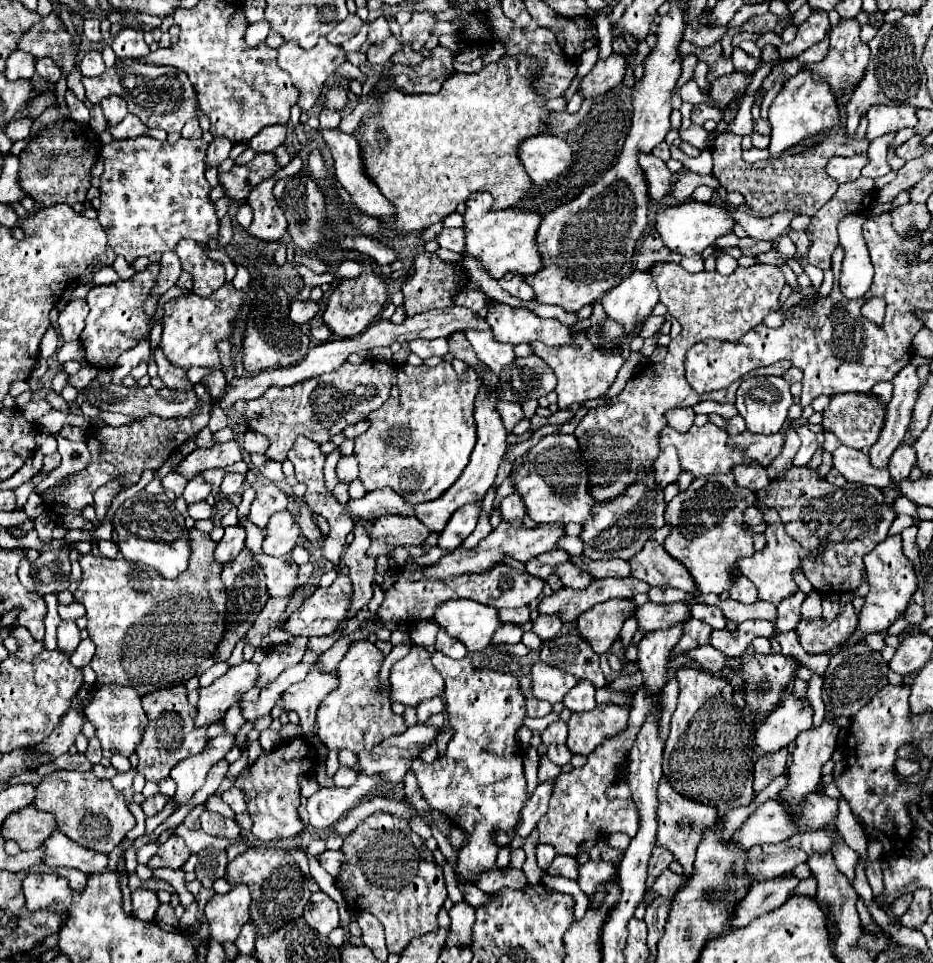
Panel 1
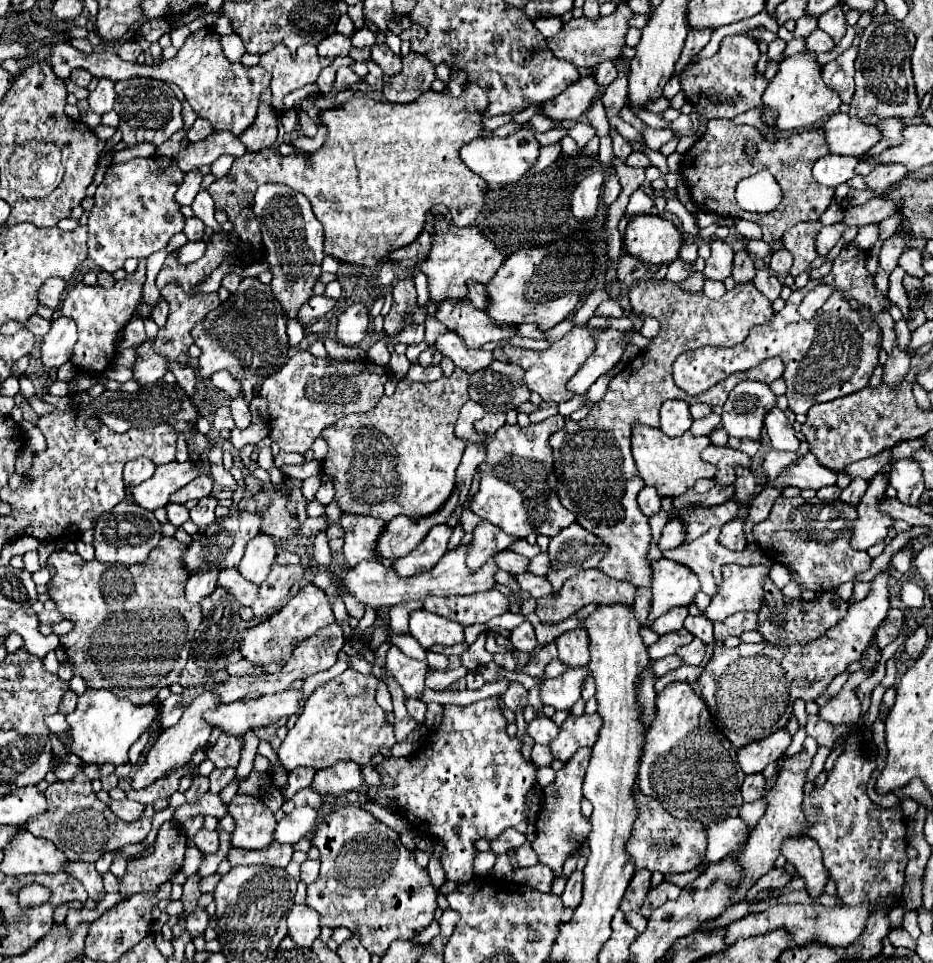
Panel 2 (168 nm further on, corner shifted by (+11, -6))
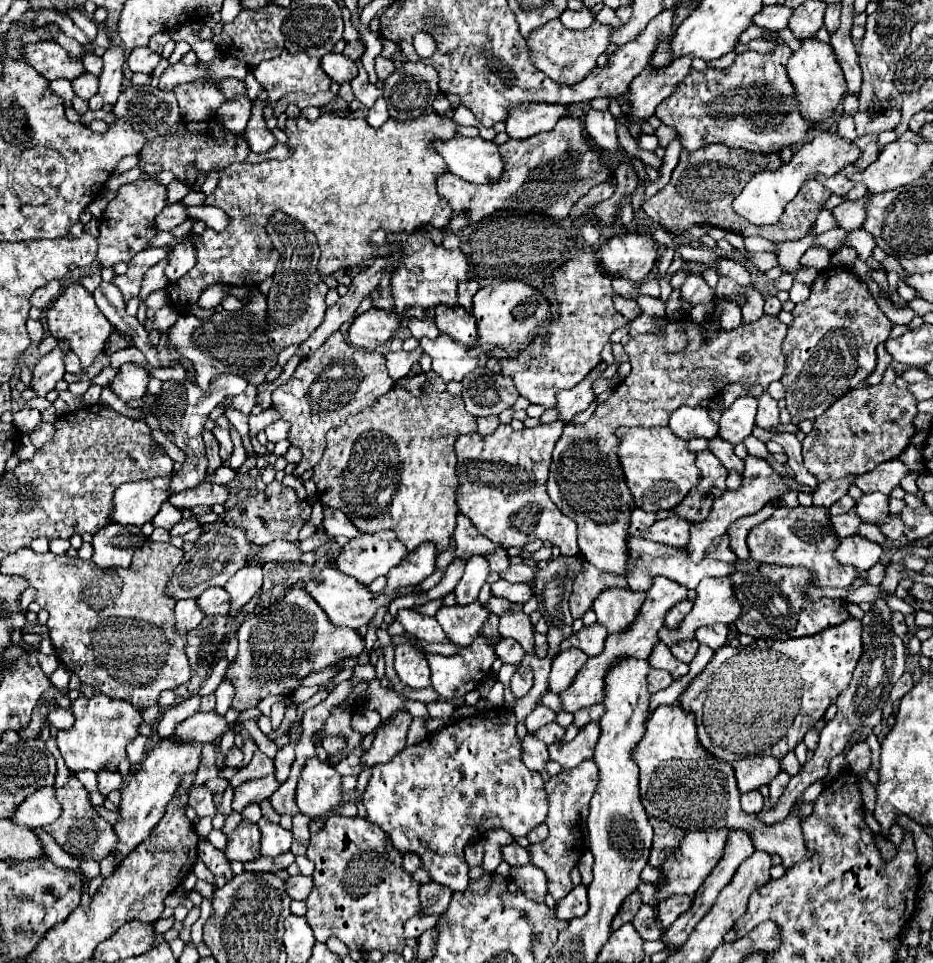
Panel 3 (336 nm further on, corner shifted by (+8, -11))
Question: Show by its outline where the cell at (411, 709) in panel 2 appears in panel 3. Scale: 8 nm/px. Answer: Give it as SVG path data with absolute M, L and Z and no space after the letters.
M400 710L392 724L380 726L376 730L376 738L374 738L370 750L360 758L362 764L374 766L374 764L392 760L404 748L404 740L406 740L410 724L412 724L412 714L406 710Z

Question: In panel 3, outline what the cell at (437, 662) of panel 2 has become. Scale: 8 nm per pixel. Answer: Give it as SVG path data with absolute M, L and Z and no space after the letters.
M479 635L470 646L464 646L454 656L440 656L440 654L426 654L426 660L432 670L432 686L440 694L440 698L458 698L466 692L478 688L478 684L486 681L494 662L494 646L488 642L486 636Z

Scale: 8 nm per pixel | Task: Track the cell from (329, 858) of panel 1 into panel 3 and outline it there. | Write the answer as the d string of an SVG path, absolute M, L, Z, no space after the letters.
M294 876L286 880L286 892L292 900L306 900L306 896L310 894L310 888L314 886L312 876Z

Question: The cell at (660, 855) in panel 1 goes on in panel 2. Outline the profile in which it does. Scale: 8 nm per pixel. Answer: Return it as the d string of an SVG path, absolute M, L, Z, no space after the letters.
M637 869L635 877L631 879L623 901L621 901L621 911L639 911L647 893L649 893L649 879L651 879L651 871L643 871Z

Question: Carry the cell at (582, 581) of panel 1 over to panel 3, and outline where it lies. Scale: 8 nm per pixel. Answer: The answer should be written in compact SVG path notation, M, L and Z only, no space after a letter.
M498 580L492 584L492 594L502 596L510 602L526 604L526 600L530 600L534 596L534 590L528 584L512 584L508 580Z

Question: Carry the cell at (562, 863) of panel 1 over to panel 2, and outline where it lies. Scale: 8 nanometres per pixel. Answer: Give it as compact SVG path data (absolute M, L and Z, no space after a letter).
M537 863L533 867L521 867L521 869L515 869L515 877L513 877L515 883L521 883L521 885L529 885L541 893L549 893L551 891L551 883L553 883L553 875L551 875L551 869L543 863Z

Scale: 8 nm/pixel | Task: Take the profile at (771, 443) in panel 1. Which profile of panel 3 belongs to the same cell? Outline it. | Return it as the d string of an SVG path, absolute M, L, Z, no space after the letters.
M710 450L698 452L696 456L698 456L696 464L698 464L698 470L702 472L702 480L686 496L686 500L682 500L674 508L674 514L686 516L692 522L702 522L710 514L714 500L718 496L722 496L722 492L726 490L728 472L726 472L726 468L722 468L722 462Z

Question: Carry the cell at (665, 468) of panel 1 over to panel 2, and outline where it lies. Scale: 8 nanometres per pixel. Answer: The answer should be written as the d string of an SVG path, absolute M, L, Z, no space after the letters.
M643 489L637 497L639 501L639 507L641 507L641 513L645 517L651 517L653 513L657 513L661 509L661 497L657 495L657 489Z

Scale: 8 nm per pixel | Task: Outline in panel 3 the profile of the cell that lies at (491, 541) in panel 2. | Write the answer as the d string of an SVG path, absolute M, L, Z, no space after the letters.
M474 554L470 556L470 560L466 562L466 570L462 580L456 586L456 602L460 606L470 604L478 598L480 588L486 584L486 576L488 576L488 560L482 554Z

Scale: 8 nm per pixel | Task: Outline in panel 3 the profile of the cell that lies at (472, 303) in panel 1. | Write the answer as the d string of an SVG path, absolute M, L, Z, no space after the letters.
M418 346L416 350L412 350L412 352L406 352L406 350L398 350L398 352L388 352L386 354L386 366L388 366L388 372L390 372L390 378L396 382L396 380L400 380L400 378L404 378L410 370L412 370L412 366L420 360L420 356L422 356L422 348Z

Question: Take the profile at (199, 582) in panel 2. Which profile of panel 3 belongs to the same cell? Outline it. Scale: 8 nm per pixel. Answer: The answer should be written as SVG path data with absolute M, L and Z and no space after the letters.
M178 600L176 602L176 628L194 630L202 622L202 612L198 612L198 600Z

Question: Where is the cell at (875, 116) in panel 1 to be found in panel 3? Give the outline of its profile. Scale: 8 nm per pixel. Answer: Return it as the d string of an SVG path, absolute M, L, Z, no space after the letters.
M820 132L812 142L806 142L802 144L792 160L788 164L784 164L782 168L778 168L776 172L756 172L756 176L744 186L744 190L734 198L734 210L744 216L748 222L752 224L776 224L786 208L786 204L790 200L794 200L794 196L798 194L800 186L804 184L804 180L808 176L816 176L818 172L826 174L826 176L834 176L838 170L844 170L848 164L854 164L854 160L858 160L860 152L858 148L854 148L854 142L852 140L846 140L842 138L838 132Z

